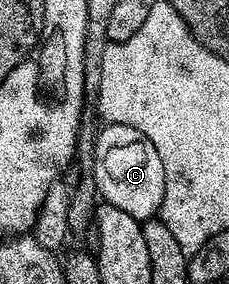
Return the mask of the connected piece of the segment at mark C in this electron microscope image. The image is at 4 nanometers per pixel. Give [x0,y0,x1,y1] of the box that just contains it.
[96,125,165,222]

